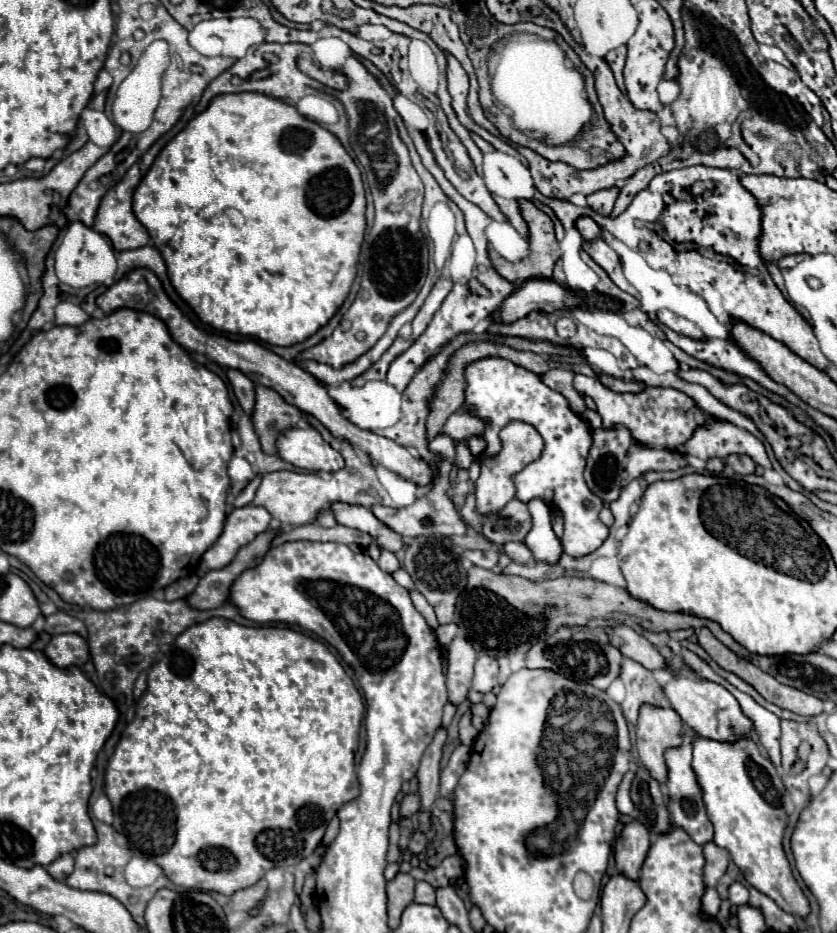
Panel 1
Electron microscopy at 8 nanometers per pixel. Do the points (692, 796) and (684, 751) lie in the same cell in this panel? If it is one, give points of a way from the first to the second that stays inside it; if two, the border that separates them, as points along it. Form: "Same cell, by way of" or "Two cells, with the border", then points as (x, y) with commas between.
Same cell, by way of (688, 774)

